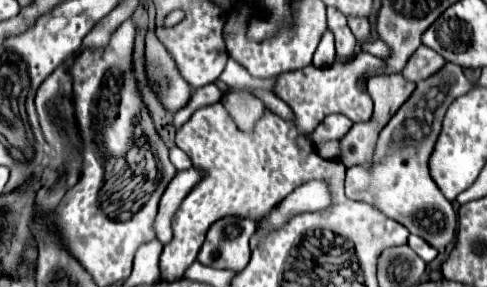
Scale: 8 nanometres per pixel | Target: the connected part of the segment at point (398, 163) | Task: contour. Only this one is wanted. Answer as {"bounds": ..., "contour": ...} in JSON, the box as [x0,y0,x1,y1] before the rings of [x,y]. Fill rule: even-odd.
{"bounds":[346,62,470,250],"contour":[[[446,62],[442,70],[416,84],[412,96],[398,108],[390,122],[382,128],[374,152],[372,172],[364,168],[350,168],[346,174],[346,198],[376,206],[384,216],[404,224],[412,234],[424,236],[438,250],[448,250],[456,236],[456,212],[450,200],[436,188],[428,172],[430,150],[436,144],[442,118],[448,106],[466,92],[470,80],[458,64]]]}

